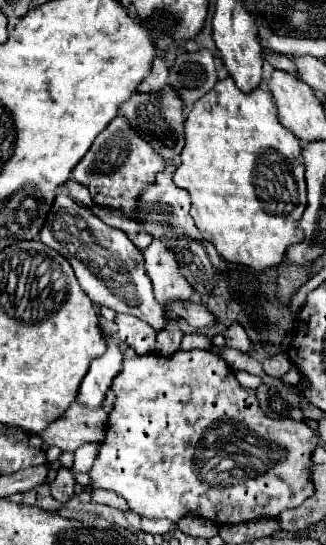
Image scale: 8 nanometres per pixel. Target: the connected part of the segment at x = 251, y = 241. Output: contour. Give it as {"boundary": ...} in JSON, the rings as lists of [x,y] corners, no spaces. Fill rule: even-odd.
{"boundary":[[[227,76],[227,78],[219,80],[211,92],[207,92],[201,100],[197,100],[197,102],[193,104],[193,110],[189,112],[189,116],[187,116],[187,120],[185,120],[185,146],[183,146],[183,152],[181,152],[181,164],[177,166],[177,170],[175,170],[175,174],[173,174],[173,182],[175,182],[179,188],[185,188],[185,190],[191,194],[191,216],[193,216],[197,228],[201,230],[203,240],[209,240],[225,260],[229,260],[229,262],[239,262],[239,264],[251,266],[251,268],[255,268],[255,270],[265,270],[265,268],[269,268],[269,266],[277,266],[277,264],[285,258],[287,246],[299,242],[299,240],[303,238],[301,230],[295,226],[295,222],[299,220],[299,216],[301,216],[303,210],[305,210],[305,204],[303,204],[303,202],[305,202],[305,180],[303,180],[305,166],[303,166],[303,156],[301,156],[301,152],[303,152],[303,144],[301,144],[289,130],[283,130],[281,122],[277,120],[277,106],[275,106],[275,102],[273,102],[269,90],[255,88],[255,90],[251,90],[251,94],[243,94],[243,92],[235,86],[235,82]],[[267,150],[277,150],[277,152],[279,152],[279,174],[273,172],[273,170],[269,170],[269,172],[257,172],[257,170],[255,170],[255,166],[257,166],[257,164],[255,164],[257,156],[265,154]],[[253,170],[255,170],[255,180],[257,180],[259,190],[261,190],[261,198],[267,202],[267,208],[263,206],[263,200],[259,198],[259,194],[257,194],[257,190],[255,190],[255,184],[253,184]]]}

